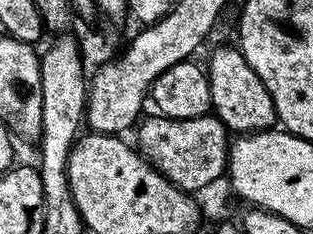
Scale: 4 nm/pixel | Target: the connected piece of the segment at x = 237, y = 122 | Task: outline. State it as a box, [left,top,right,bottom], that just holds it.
[205,47,278,134]

